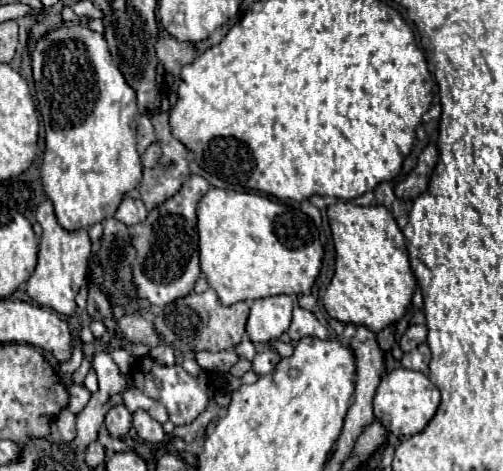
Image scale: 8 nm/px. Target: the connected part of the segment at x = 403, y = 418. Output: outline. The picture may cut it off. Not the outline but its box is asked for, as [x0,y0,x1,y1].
[373,367,441,439]

